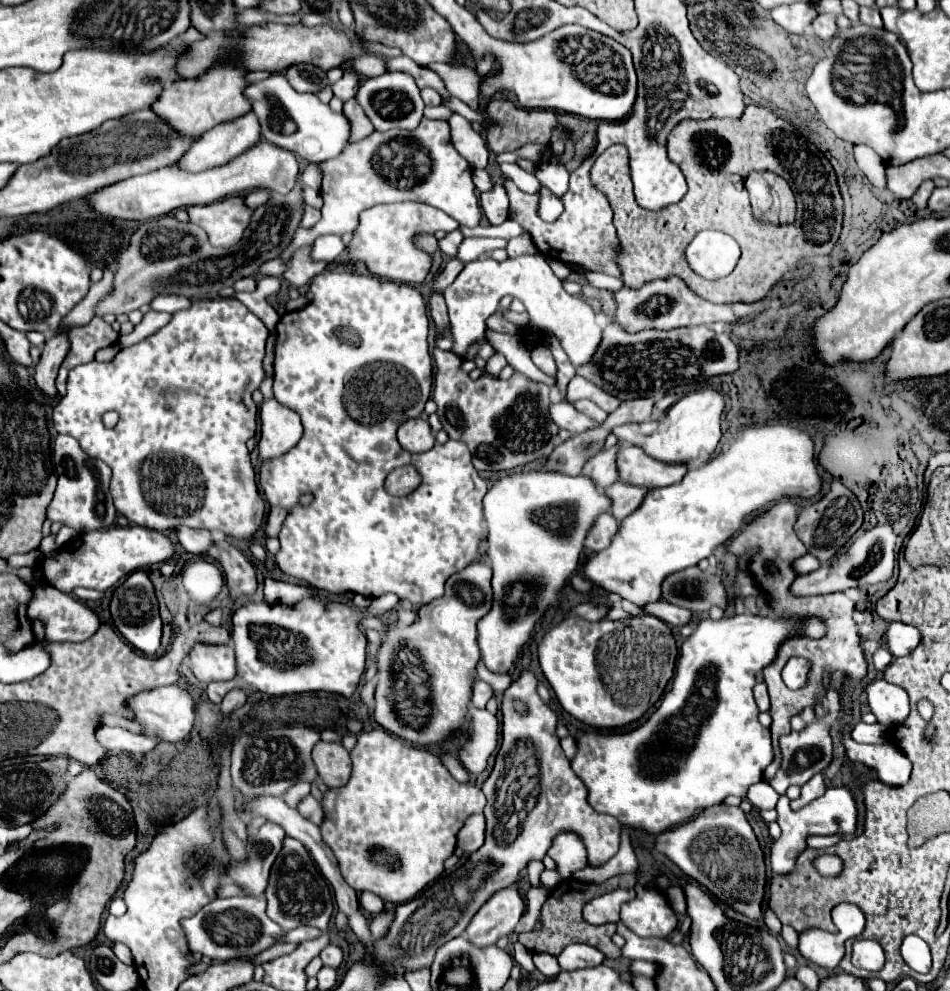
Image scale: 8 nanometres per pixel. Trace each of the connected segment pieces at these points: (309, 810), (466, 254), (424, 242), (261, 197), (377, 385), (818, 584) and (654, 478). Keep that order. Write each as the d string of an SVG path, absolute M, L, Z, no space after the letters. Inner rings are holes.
M312 794L304 796L304 798L298 802L296 810L298 810L302 816L306 816L306 818L320 820L320 806L318 806L318 800L316 800Z
M464 238L464 242L458 248L456 258L462 264L468 264L476 258L482 258L486 254L486 250L494 250L494 248L506 248L508 240L502 238Z
M420 234L414 238L414 243L418 248L433 255L438 248L438 240L431 234Z
M252 190L252 192L246 194L244 200L246 200L246 206L256 208L256 206L262 206L264 202L268 202L268 198L270 198L268 190Z
M324 270L322 274L314 276L312 282L308 284L308 292L312 292L312 302L304 306L302 310L286 312L278 326L276 326L276 362L274 362L274 398L288 406L290 410L298 412L302 418L304 434L300 442L284 456L272 462L264 462L260 470L260 488L268 500L270 506L278 506L288 510L288 516L282 524L282 530L278 534L280 538L280 552L276 554L276 564L280 566L282 572L296 580L304 580L308 586L316 590L324 590L330 594L340 594L340 592L354 592L362 594L366 598L382 596L386 592L394 592L400 598L408 598L412 604L426 604L432 602L434 598L440 598L444 594L444 582L454 574L470 566L472 562L478 560L478 546L480 540L484 538L484 516L482 516L482 498L486 494L486 482L478 476L478 472L472 466L468 448L458 442L450 440L450 444L435 444L426 454L410 454L406 452L398 440L396 440L396 430L402 422L408 418L418 416L418 412L424 410L426 400L430 398L432 390L432 358L428 350L428 314L426 314L426 302L418 290L414 290L408 284L396 284L390 280L382 280L378 276L358 276L358 274L348 274L348 272L330 272ZM400 466L414 466L422 478L420 486L400 498L400 496L390 496L384 490L384 478ZM312 494L312 502L308 506L300 504L300 496Z
M878 524L870 530L866 530L850 548L846 554L836 558L830 566L820 568L820 572L810 572L794 580L792 592L800 596L816 596L816 594L830 594L830 592L840 592L846 588L856 588L864 584L880 584L892 578L894 572L894 544L896 544L896 534L892 526L888 524Z
M622 446L616 454L616 466L620 482L644 486L644 488L660 488L660 486L672 486L680 482L680 478L686 474L686 466L664 466L662 462L656 462L654 458L648 458L644 450L636 446Z

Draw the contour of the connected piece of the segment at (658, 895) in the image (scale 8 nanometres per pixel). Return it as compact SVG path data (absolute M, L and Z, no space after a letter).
M636 886L636 898L622 908L622 924L638 936L666 938L676 928L678 918L660 890Z

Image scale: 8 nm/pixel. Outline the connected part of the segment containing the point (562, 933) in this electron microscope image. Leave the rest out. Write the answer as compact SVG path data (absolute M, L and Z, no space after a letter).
M622 874L622 876L614 876L602 884L588 884L588 882L580 882L576 878L566 878L562 880L552 894L548 896L548 900L542 906L542 930L532 932L530 936L518 936L520 944L524 944L530 952L546 952L552 956L558 956L566 946L582 942L582 944L590 944L598 950L602 950L604 954L608 954L610 958L620 958L620 948L612 942L612 934L616 932L616 926L590 926L588 922L584 922L582 918L582 908L588 900L592 900L592 896L602 896L606 892L612 892L616 888L630 888L634 886L634 876L632 874Z

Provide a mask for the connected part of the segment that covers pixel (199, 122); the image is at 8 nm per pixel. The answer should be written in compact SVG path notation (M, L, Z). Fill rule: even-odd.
M214 66L198 80L176 80L164 86L158 100L150 106L152 112L184 138L198 138L212 126L236 120L250 112L250 102L242 90L246 86L244 70L232 66Z

